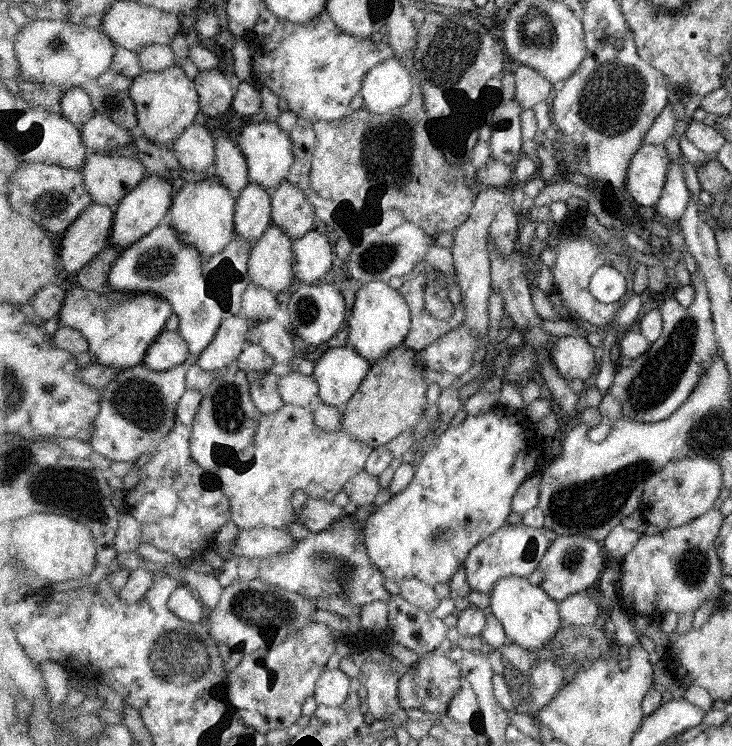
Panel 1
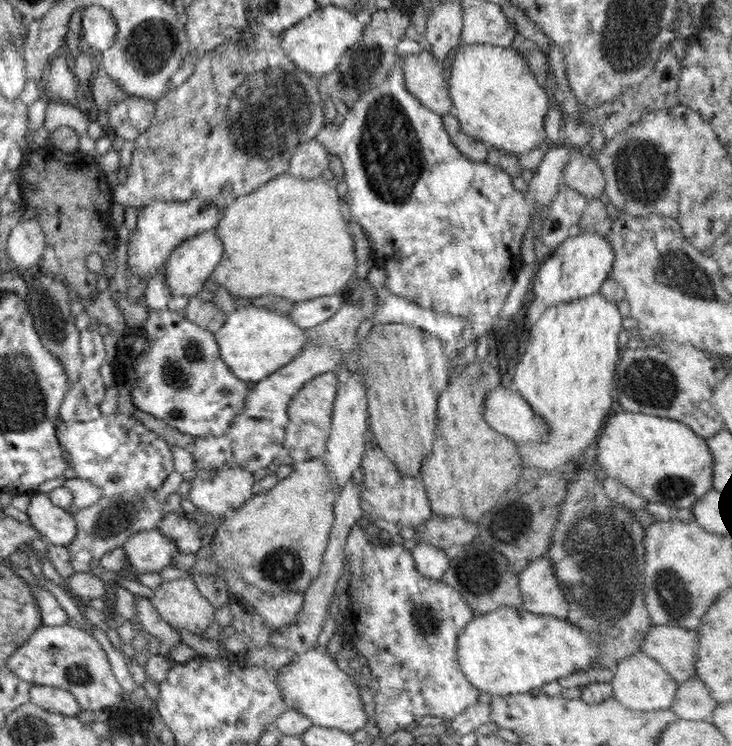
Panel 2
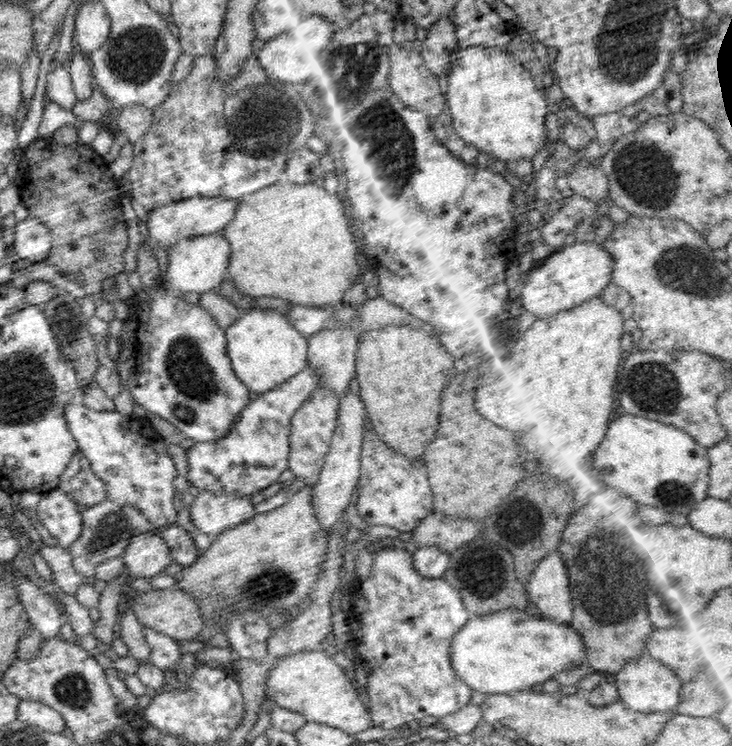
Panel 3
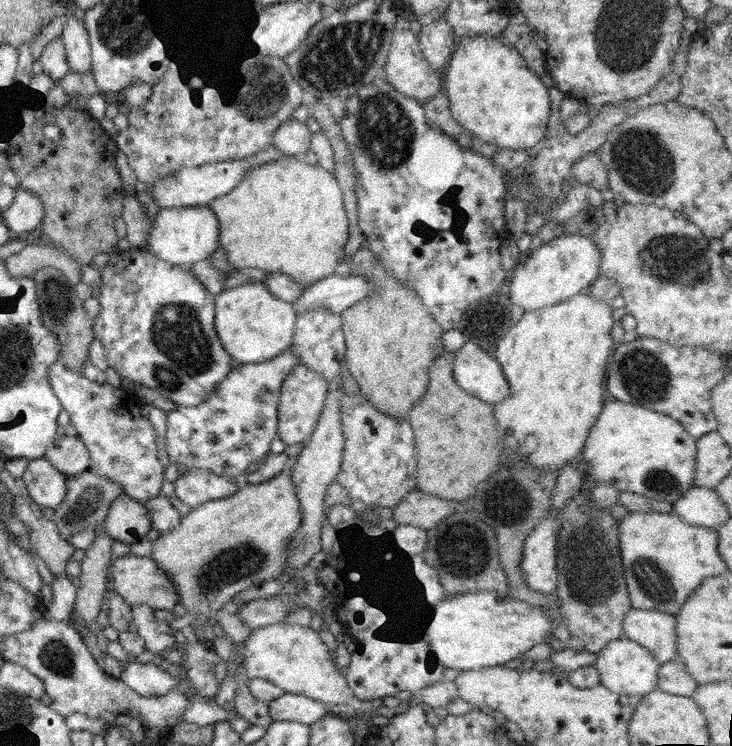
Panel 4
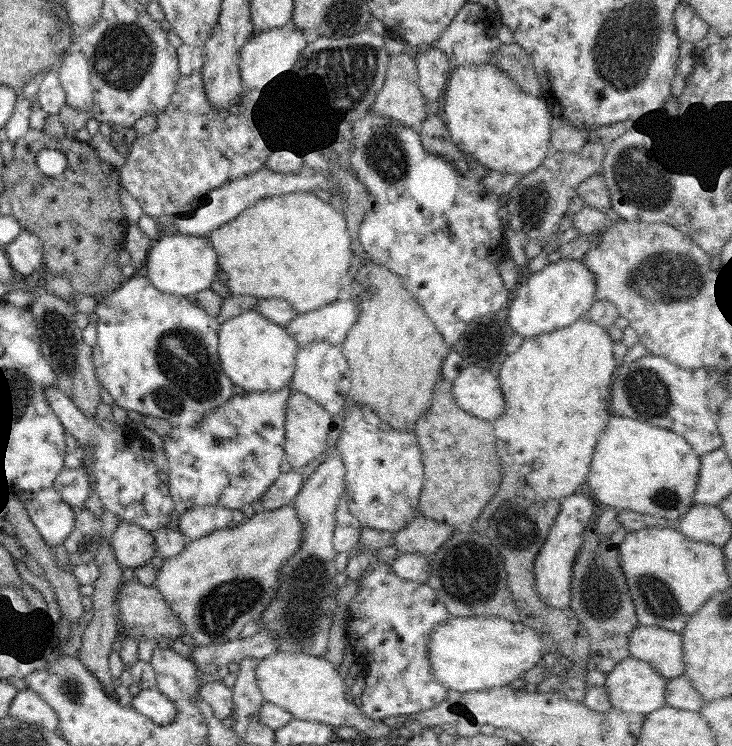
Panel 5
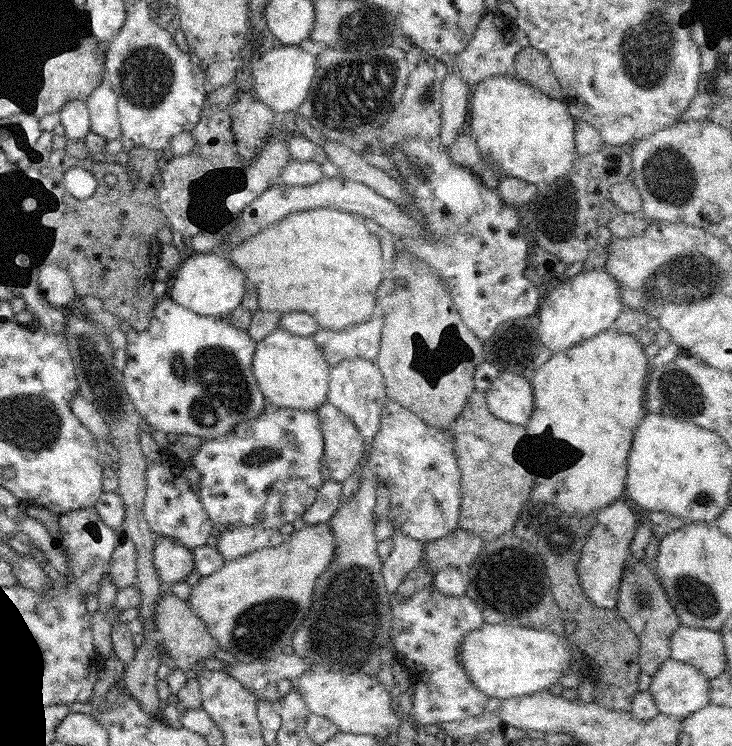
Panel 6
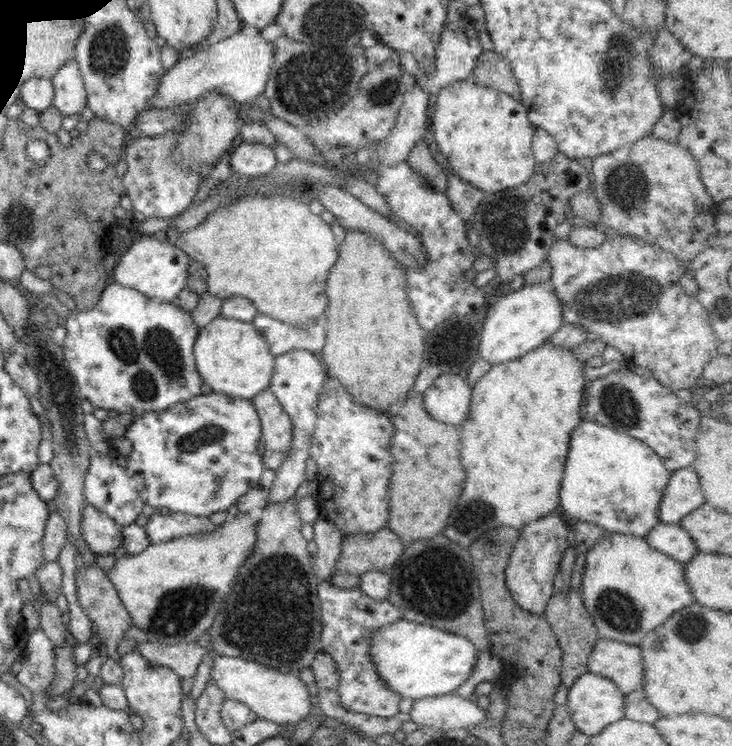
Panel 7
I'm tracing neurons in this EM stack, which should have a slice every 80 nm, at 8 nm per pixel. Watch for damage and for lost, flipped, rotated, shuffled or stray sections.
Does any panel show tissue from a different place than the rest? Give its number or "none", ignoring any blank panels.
1

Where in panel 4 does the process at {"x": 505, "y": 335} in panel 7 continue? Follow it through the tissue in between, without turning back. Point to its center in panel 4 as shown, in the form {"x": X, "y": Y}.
{"x": 558, "y": 270}

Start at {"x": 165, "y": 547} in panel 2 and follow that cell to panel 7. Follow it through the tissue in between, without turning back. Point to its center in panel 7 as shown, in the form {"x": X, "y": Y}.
{"x": 103, "y": 535}

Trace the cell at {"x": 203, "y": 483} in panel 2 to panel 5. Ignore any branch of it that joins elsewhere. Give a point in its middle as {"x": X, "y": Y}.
{"x": 200, "y": 520}

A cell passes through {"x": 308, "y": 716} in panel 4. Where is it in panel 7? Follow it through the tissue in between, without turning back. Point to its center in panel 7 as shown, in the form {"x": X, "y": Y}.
{"x": 245, "y": 739}

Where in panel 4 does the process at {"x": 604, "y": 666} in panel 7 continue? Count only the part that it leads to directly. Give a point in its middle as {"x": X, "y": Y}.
{"x": 657, "y": 631}

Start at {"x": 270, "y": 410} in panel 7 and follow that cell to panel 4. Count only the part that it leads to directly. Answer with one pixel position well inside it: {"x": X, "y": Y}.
{"x": 303, "y": 395}

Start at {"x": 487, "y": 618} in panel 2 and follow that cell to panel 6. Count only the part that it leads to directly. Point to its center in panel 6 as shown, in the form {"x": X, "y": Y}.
{"x": 503, "y": 662}

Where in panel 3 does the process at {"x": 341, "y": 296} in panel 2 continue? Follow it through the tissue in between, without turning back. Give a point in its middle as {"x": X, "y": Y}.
{"x": 308, "y": 321}

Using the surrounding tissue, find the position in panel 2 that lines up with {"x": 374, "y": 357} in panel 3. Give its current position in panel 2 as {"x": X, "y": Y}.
{"x": 373, "y": 350}

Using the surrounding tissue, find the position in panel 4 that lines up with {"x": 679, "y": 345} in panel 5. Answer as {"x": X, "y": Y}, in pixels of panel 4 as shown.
{"x": 673, "y": 329}

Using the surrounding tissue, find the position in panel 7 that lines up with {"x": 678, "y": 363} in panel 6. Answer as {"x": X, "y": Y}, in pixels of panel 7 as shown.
{"x": 623, "y": 376}

